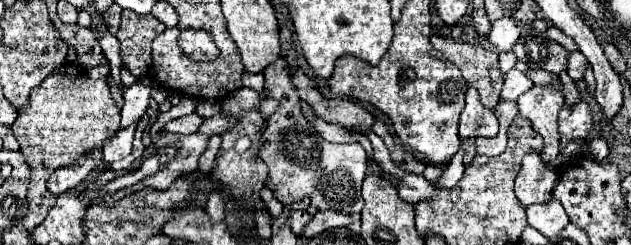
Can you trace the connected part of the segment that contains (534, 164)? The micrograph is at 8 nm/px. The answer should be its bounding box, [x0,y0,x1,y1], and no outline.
[516,152,554,208]

